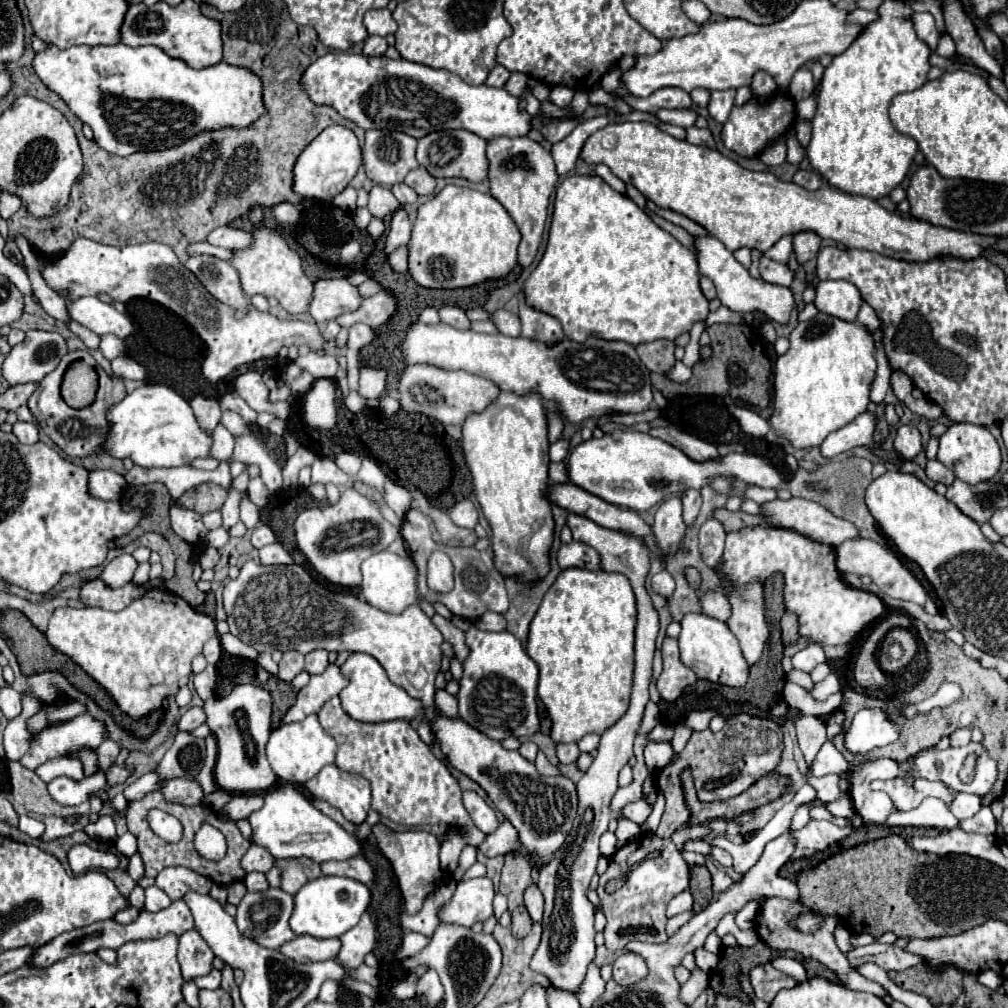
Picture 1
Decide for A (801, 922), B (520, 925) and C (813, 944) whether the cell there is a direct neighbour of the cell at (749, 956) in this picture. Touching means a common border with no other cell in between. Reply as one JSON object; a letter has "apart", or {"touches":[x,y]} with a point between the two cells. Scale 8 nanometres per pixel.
{"A":"apart","B":"apart","C":{"touches":[783,950]}}

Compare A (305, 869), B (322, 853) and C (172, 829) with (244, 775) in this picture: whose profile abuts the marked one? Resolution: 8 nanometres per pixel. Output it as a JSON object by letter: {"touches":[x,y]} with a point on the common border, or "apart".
{"A":"apart","B":{"touches":[269,789]},"C":"apart"}

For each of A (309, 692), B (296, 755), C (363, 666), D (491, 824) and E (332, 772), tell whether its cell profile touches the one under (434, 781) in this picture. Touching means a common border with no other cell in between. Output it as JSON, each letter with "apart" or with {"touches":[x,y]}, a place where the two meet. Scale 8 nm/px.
{"A":{"touches":[325,702]},"B":{"touches":[330,736]},"C":{"touches":[366,721]},"D":{"touches":[470,816]},"E":{"touches":[360,776]}}

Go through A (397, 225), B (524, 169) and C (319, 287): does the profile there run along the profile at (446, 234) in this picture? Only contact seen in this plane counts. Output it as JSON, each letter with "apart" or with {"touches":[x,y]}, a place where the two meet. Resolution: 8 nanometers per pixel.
{"A":{"touches":[410,234]},"B":{"touches":[512,220]},"C":"apart"}

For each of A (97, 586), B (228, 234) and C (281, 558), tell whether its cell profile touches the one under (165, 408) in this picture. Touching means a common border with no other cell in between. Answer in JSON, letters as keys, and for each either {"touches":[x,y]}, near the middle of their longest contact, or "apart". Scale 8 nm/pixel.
{"A":"apart","B":"apart","C":"apart"}

